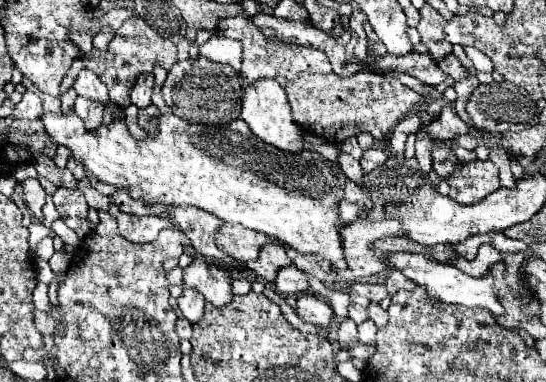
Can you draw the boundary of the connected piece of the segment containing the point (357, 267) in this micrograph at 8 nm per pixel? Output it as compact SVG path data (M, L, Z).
M362 221L350 223L340 231L344 261L348 267L334 271L346 283L386 271L388 265L384 265L384 261L380 261L380 257L370 247L378 239L396 237L396 235L398 235L398 225L394 225L394 221L380 221L378 225L362 225Z

